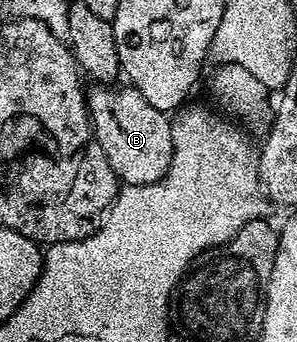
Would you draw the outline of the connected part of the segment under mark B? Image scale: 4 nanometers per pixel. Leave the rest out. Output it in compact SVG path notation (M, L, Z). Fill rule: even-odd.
M96 87L87 94L88 111L96 141L106 151L117 181L133 185L149 185L160 181L172 162L172 121L169 114L150 107L146 99L131 87Z

